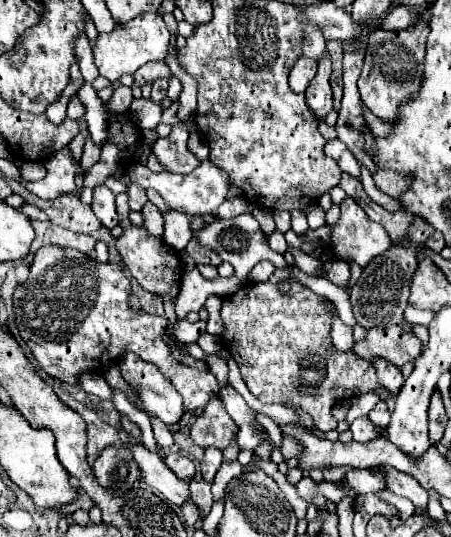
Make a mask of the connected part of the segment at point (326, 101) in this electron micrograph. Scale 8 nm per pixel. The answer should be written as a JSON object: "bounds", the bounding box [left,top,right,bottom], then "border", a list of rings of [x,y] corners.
{"bounds":[306,54,332,120],"border":[[[326,54],[318,64],[318,74],[314,82],[306,90],[306,102],[310,110],[322,120],[332,110],[332,90],[330,90],[330,72],[332,72],[330,56]]]}

